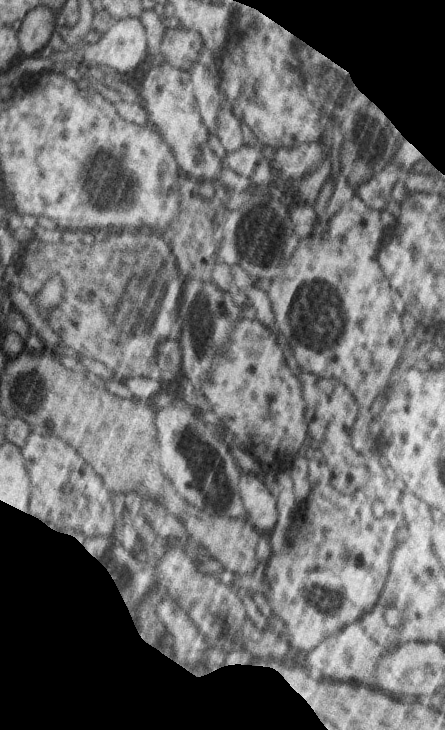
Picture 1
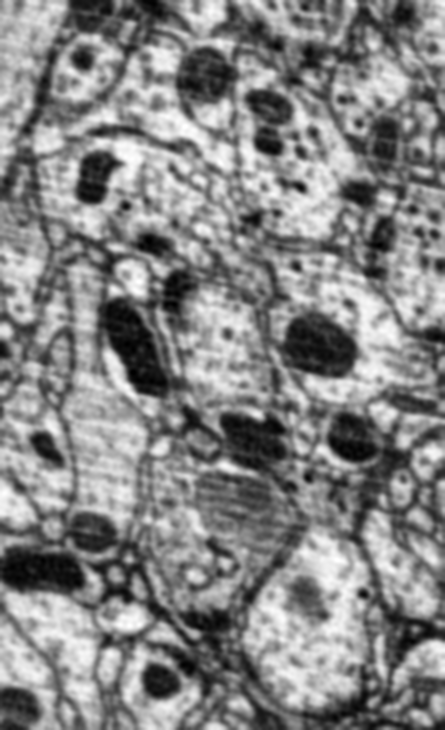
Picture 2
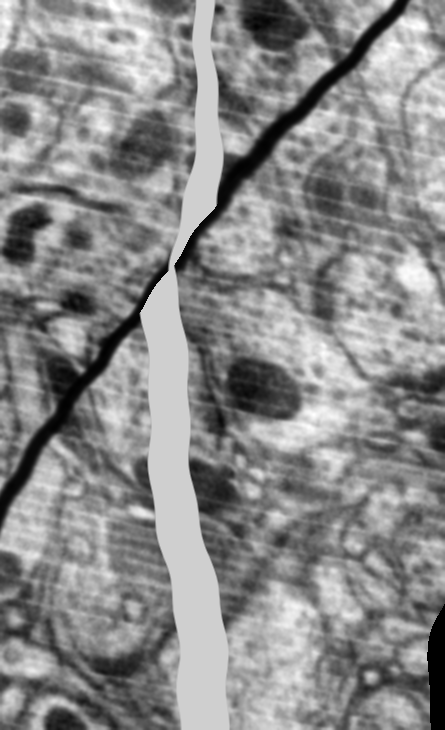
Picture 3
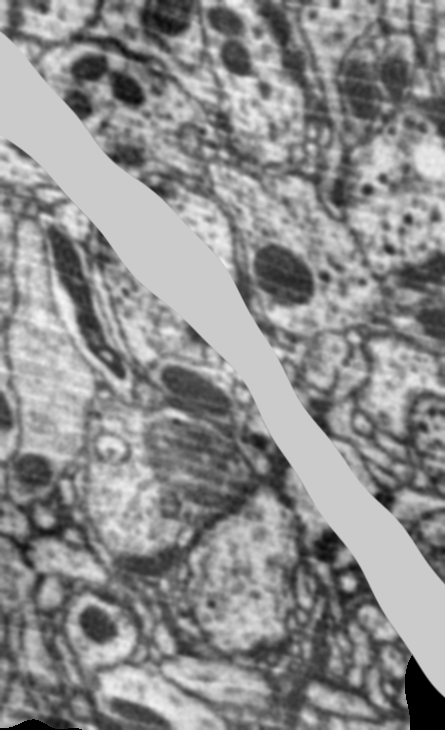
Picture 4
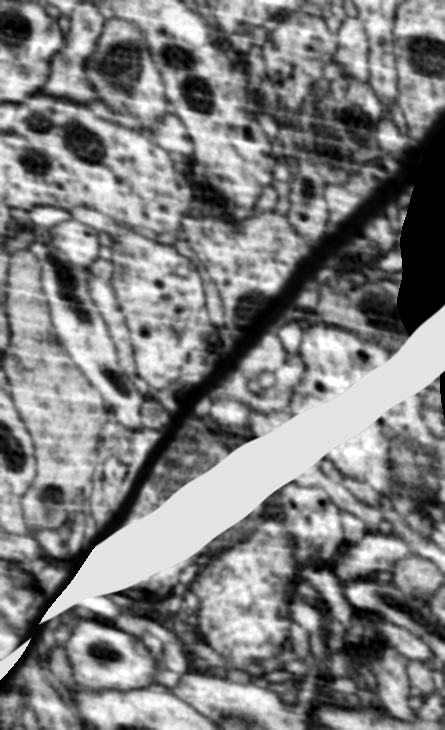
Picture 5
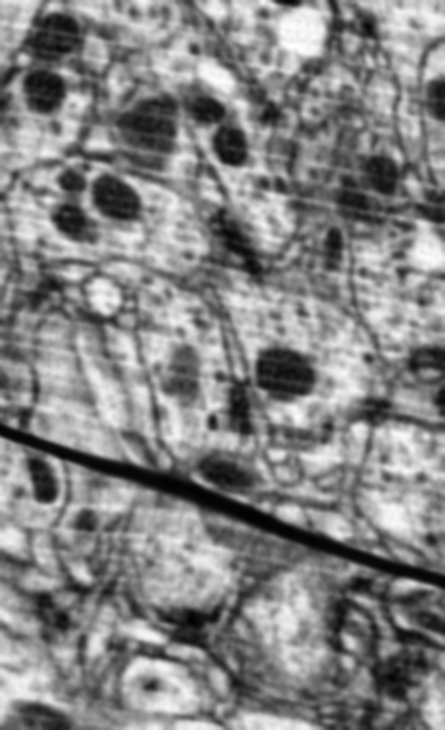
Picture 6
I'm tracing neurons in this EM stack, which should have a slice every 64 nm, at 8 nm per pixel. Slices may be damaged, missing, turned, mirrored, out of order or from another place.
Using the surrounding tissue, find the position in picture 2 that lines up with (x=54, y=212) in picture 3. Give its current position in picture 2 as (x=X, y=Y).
(x=125, y=154)

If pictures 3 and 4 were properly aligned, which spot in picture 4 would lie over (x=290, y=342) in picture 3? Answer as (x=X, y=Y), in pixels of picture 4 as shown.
(x=309, y=230)

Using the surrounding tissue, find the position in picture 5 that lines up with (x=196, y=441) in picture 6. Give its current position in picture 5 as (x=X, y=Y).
(x=171, y=373)

